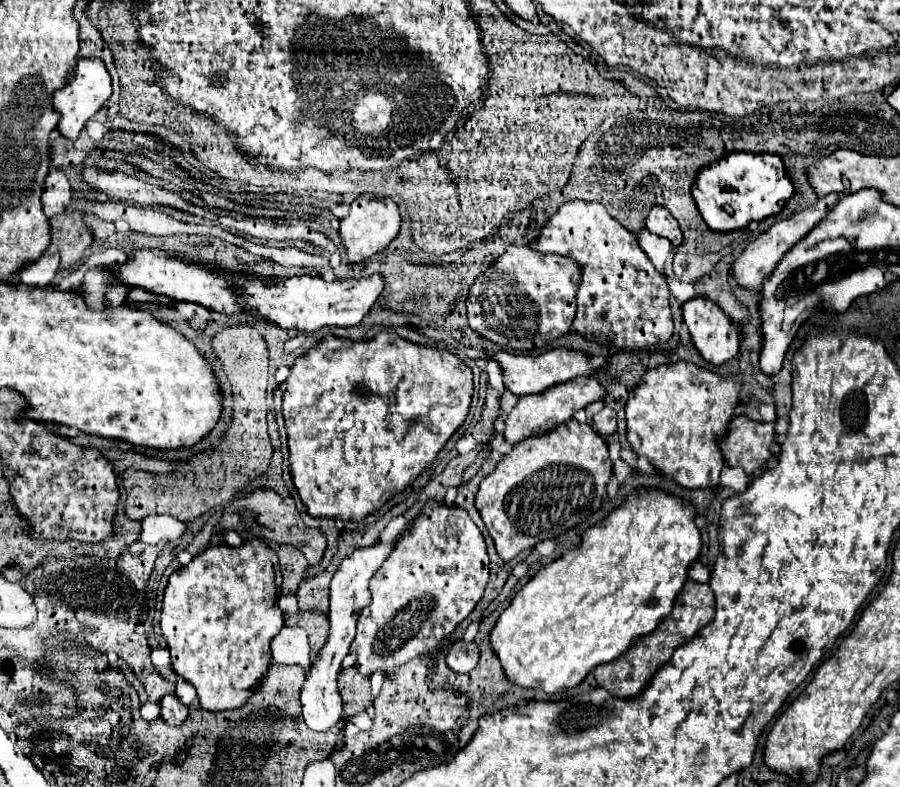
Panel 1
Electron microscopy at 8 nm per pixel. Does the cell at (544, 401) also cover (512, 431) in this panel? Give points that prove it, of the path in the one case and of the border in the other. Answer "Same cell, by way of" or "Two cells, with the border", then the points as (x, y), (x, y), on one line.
Same cell, by way of (530, 420)

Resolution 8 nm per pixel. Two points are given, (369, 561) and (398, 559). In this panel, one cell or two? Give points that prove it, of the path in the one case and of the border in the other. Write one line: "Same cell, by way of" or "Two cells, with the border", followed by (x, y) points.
Two cells, with the border (358, 615), (365, 606), (368, 606), (371, 599), (370, 592), (368, 591), (371, 578), (393, 551), (398, 541), (402, 539), (402, 535)

